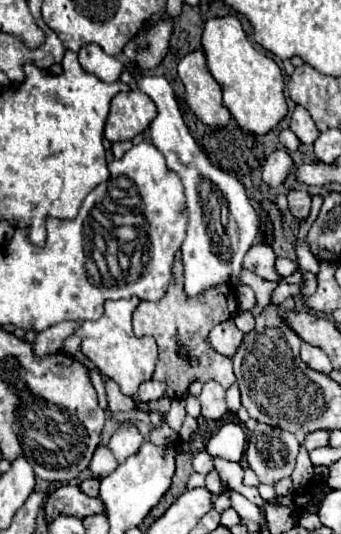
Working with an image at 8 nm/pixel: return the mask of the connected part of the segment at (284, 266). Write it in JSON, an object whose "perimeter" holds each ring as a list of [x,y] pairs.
{"perimeter":[[[277,257],[277,271],[279,275],[287,277],[287,275],[293,275],[297,271],[297,263],[291,261],[291,259],[283,259],[283,257]]]}

